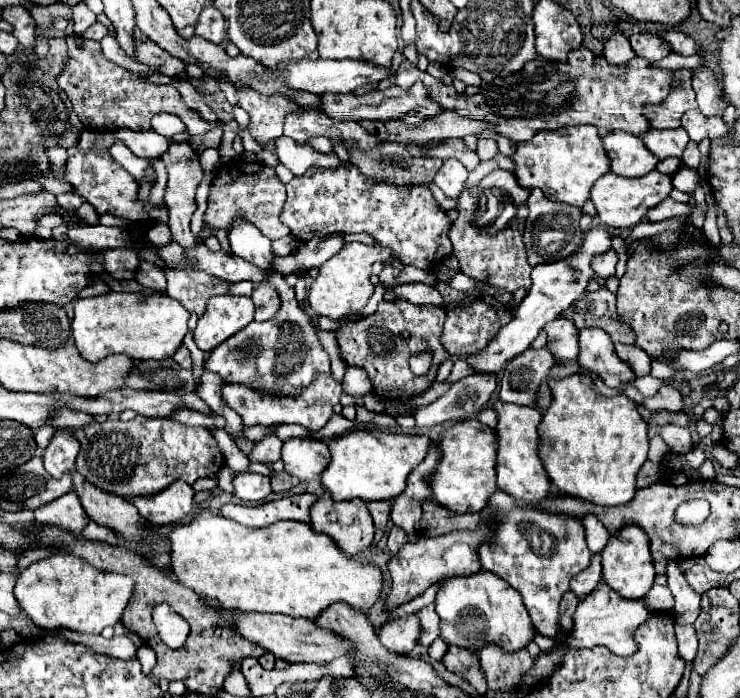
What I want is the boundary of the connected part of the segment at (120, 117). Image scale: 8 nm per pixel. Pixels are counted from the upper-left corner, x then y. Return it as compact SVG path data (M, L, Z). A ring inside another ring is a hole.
M80 35L66 37L68 41L68 55L70 61L60 75L60 87L66 91L76 115L80 117L86 129L94 131L112 131L120 127L128 129L148 129L150 119L156 113L172 113L178 115L186 123L186 131L190 135L200 135L210 131L214 125L204 123L196 111L184 105L180 93L172 85L152 85L144 83L142 79L130 75L126 69L118 67L116 63L108 61L100 49L98 41L84 39Z

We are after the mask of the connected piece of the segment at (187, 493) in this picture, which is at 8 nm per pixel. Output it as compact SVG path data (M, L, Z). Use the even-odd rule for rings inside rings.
M176 481L170 489L156 493L154 497L128 497L134 507L154 525L168 525L174 521L182 521L192 511L194 487L186 481Z

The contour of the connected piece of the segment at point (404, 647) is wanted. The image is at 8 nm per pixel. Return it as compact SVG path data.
M410 615L410 617L392 619L392 621L384 623L382 629L378 631L378 639L388 651L398 653L398 655L406 655L416 647L418 633L420 633L418 617Z

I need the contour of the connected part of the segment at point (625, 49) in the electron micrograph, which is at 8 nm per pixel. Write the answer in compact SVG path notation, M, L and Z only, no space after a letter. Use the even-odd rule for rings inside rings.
M614 33L606 43L604 43L604 57L606 61L614 63L614 65L622 65L626 61L630 61L634 57L634 49L628 41L628 37L624 37L622 33Z

